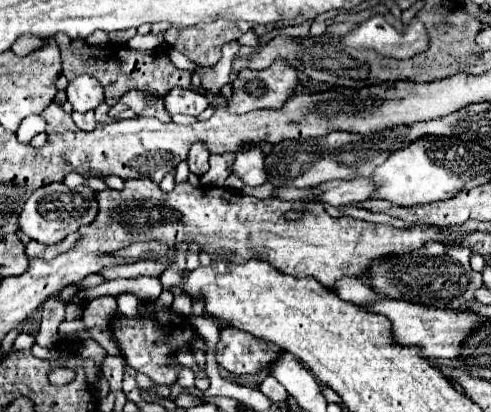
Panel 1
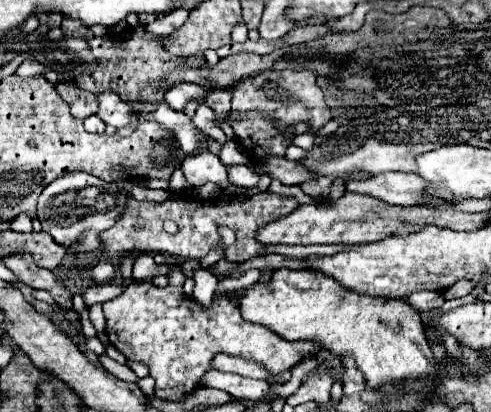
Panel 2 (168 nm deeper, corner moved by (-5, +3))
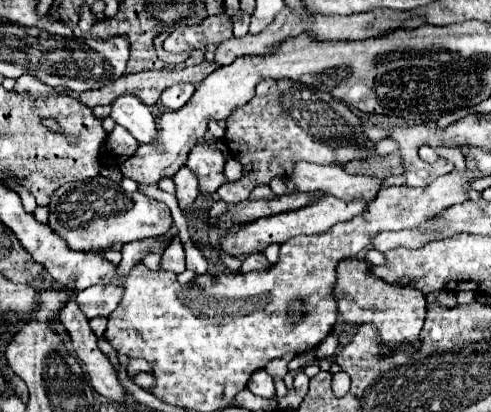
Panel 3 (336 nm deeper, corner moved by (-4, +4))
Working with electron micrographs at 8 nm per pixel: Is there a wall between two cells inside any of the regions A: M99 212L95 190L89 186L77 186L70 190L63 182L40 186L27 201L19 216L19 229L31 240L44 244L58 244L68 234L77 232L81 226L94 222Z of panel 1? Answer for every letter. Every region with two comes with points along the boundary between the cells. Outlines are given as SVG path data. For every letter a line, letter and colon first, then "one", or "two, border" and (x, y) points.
A: one

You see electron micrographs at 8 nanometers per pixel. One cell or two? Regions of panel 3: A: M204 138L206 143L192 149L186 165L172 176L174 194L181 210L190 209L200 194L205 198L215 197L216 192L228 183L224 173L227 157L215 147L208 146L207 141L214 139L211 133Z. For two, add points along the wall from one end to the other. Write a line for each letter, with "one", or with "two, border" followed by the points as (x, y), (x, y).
A: two, border (186, 165), (196, 178), (200, 193)

